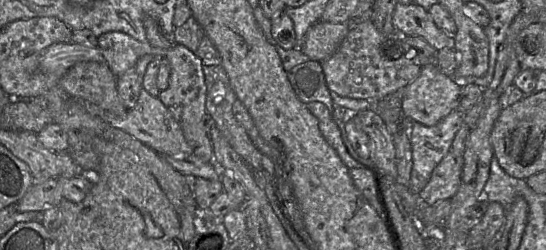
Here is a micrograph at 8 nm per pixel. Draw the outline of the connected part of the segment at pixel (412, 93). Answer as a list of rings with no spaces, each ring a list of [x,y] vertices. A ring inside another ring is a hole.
[[[423,66],[419,75],[402,89],[402,111],[407,120],[431,127],[456,108],[461,82],[437,66]]]

